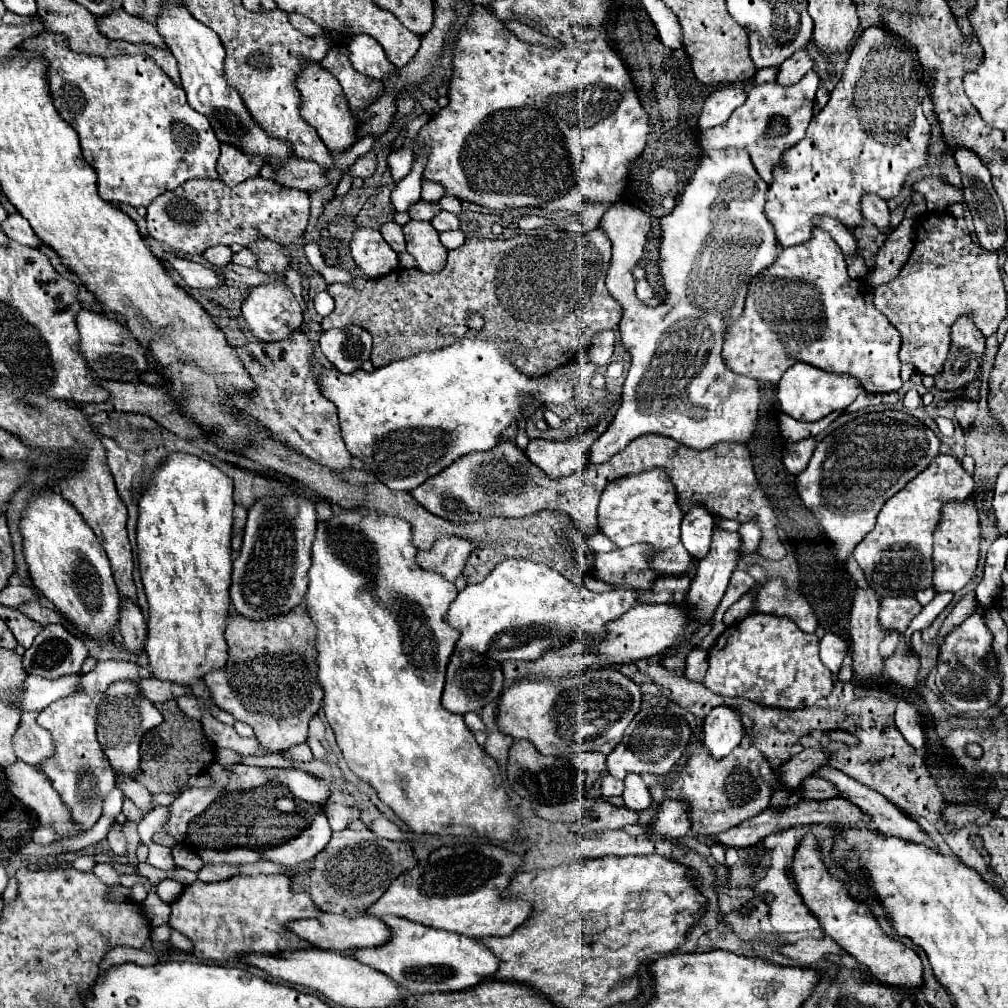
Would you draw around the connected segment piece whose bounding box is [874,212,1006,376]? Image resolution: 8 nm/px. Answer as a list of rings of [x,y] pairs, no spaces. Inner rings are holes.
[[[928,212],[917,219],[914,247],[900,274],[882,286],[874,288],[874,306],[900,332],[900,362],[912,364],[922,376],[936,376],[942,372],[950,352],[950,326],[960,316],[972,316],[978,324],[1000,324],[1006,316],[1006,290],[998,272],[998,254],[978,246],[963,218],[954,218],[946,212]]]

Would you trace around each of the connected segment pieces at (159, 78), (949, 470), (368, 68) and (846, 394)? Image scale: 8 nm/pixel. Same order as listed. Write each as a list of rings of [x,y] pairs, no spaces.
[[[42,32],[34,38],[28,38],[24,44],[20,44],[20,48],[40,52],[50,60],[48,82],[54,106],[58,108],[60,116],[78,132],[82,154],[98,174],[98,192],[102,200],[148,206],[162,192],[174,190],[194,176],[218,178],[216,160],[220,154],[220,144],[210,128],[210,122],[206,116],[188,106],[184,88],[172,82],[172,78],[150,56],[134,54],[94,58],[74,52],[66,36],[56,32]]]
[[[940,454],[932,460],[932,464],[920,472],[906,488],[902,488],[898,494],[894,494],[886,506],[882,506],[878,514],[876,528],[864,536],[864,540],[854,548],[852,556],[862,568],[866,582],[884,598],[884,596],[916,596],[918,590],[932,588],[932,576],[934,576],[934,562],[932,562],[932,536],[942,520],[942,508],[948,502],[964,502],[970,492],[974,490],[974,480],[962,470],[960,462],[954,456]]]
[[[356,34],[350,40],[348,48],[350,48],[350,60],[354,62],[354,68],[358,72],[364,72],[368,76],[382,80],[384,76],[396,70],[394,64],[390,64],[390,60],[386,58],[382,46],[366,34]]]
[[[796,362],[790,370],[784,372],[782,380],[778,382],[776,396],[780,400],[782,412],[786,412],[788,416],[792,416],[800,422],[816,422],[836,410],[850,406],[858,398],[860,392],[862,392],[862,384],[858,382],[858,378],[854,378],[850,374],[824,372],[806,362]]]

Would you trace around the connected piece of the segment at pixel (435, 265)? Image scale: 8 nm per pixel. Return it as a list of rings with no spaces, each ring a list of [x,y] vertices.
[[[410,220],[404,226],[404,234],[406,234],[406,250],[416,258],[416,264],[422,272],[434,274],[444,268],[448,250],[440,244],[438,232],[432,228],[430,222]]]

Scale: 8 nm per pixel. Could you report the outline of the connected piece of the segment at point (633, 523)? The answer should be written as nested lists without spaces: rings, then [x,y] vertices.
[[[654,468],[650,472],[640,472],[630,476],[620,476],[618,480],[612,480],[600,496],[600,506],[598,506],[600,530],[618,548],[626,548],[638,542],[648,542],[654,548],[664,550],[652,560],[652,568],[656,568],[656,572],[660,572],[662,576],[688,574],[690,570],[692,558],[680,542],[682,518],[684,518],[684,512],[680,508],[678,492],[670,476],[662,468]]]

